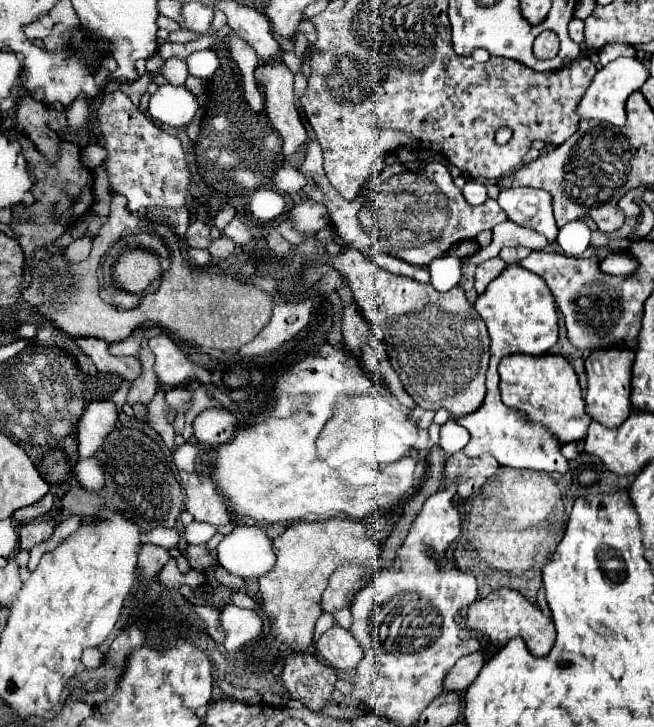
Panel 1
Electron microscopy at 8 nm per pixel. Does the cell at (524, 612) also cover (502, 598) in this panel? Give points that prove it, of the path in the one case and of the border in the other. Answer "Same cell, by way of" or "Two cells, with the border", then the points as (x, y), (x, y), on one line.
Same cell, by way of (515, 601)

